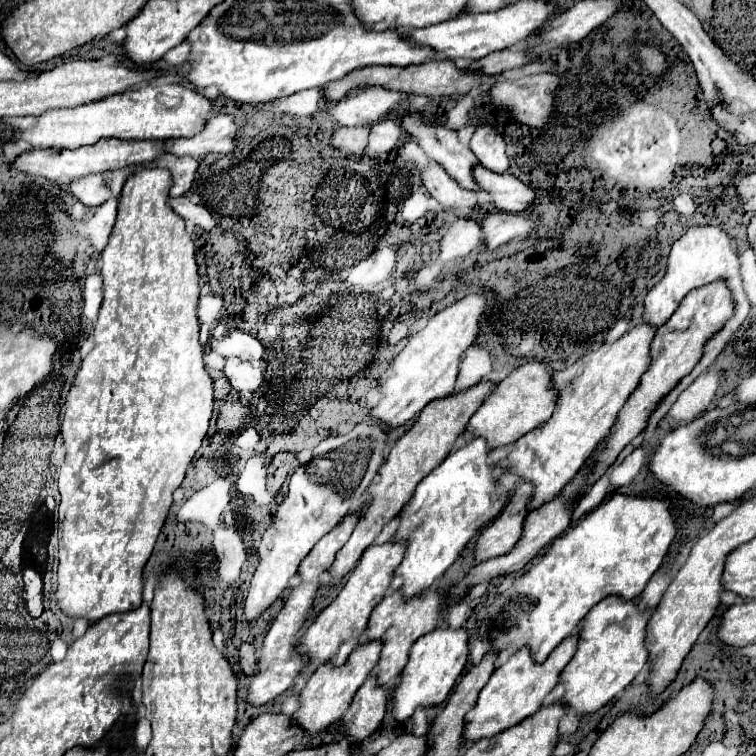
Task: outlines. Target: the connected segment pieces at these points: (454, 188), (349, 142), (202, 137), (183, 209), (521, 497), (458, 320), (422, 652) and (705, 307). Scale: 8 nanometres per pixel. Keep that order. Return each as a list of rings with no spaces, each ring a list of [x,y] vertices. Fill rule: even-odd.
[[[428,163],[420,171],[420,179],[428,193],[442,205],[442,207],[464,207],[472,209],[478,205],[478,197],[474,191],[460,187],[438,163]]]
[[[340,127],[334,131],[334,137],[332,137],[332,145],[348,155],[356,155],[360,157],[366,149],[366,135],[368,131],[358,127]]]
[[[216,115],[210,117],[206,129],[188,139],[170,139],[166,151],[172,155],[192,155],[204,157],[208,153],[232,153],[238,147],[240,125],[234,121],[234,115]]]
[[[186,195],[178,199],[170,199],[170,207],[174,207],[174,211],[186,219],[187,225],[195,225],[204,231],[210,231],[212,225],[216,225],[214,215],[204,205],[190,201],[190,197]]]
[[[518,483],[508,505],[502,509],[498,519],[490,523],[476,541],[476,561],[486,561],[490,557],[506,555],[522,537],[524,521],[530,513],[532,483]]]
[[[470,293],[454,305],[448,305],[446,309],[438,311],[418,335],[412,335],[406,347],[396,357],[396,361],[392,363],[392,373],[386,375],[386,379],[382,381],[382,399],[372,409],[372,417],[376,417],[388,427],[398,427],[414,419],[420,409],[424,409],[432,399],[450,395],[456,385],[460,357],[476,341],[486,311],[486,295]]]
[[[442,625],[434,631],[430,631],[428,635],[422,635],[414,643],[414,647],[410,649],[408,665],[404,667],[404,677],[392,691],[392,715],[398,723],[412,717],[412,713],[418,705],[422,705],[422,707],[438,705],[450,695],[456,679],[460,677],[460,673],[464,671],[464,667],[468,663],[468,637],[470,635],[464,627],[450,629],[450,627]]]
[[[716,279],[708,285],[696,287],[692,289],[682,303],[678,305],[678,309],[674,311],[674,315],[658,329],[654,341],[652,341],[652,365],[650,369],[642,375],[640,385],[636,387],[636,391],[630,395],[630,399],[626,401],[626,405],[622,407],[618,421],[614,425],[614,431],[608,439],[608,445],[602,453],[598,453],[596,457],[596,465],[594,465],[594,473],[590,475],[586,487],[582,489],[582,493],[586,493],[594,481],[598,481],[598,475],[602,475],[602,471],[606,471],[606,467],[610,467],[614,463],[614,459],[618,457],[618,453],[646,427],[648,423],[648,413],[652,413],[652,409],[656,407],[656,403],[682,379],[686,377],[694,365],[702,359],[704,355],[704,345],[726,325],[728,319],[732,319],[734,315],[734,299],[730,295],[730,289],[726,285],[724,279]]]

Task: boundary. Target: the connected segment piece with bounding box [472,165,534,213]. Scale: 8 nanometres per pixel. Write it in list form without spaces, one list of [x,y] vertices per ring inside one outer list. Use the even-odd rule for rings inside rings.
[[[476,165],[472,169],[472,177],[476,185],[492,197],[496,209],[518,213],[528,209],[534,201],[534,191],[510,173],[494,173],[482,165]]]

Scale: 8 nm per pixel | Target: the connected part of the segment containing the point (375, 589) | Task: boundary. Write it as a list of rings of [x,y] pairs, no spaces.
[[[394,539],[382,545],[370,545],[362,553],[360,561],[350,571],[348,581],[344,583],[340,593],[326,609],[322,609],[322,613],[316,617],[316,621],[306,629],[306,633],[300,639],[300,651],[306,651],[314,665],[322,665],[326,661],[332,661],[334,665],[342,665],[344,659],[350,655],[350,651],[364,639],[364,635],[368,633],[370,611],[374,611],[374,607],[390,591],[390,583],[394,579],[398,565],[402,563],[404,553],[406,553],[406,543]]]

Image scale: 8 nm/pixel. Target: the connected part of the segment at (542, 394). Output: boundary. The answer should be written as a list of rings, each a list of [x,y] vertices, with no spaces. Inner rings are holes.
[[[530,361],[498,383],[498,389],[490,395],[490,399],[486,399],[486,403],[482,403],[482,407],[470,419],[468,431],[472,435],[486,437],[492,449],[514,443],[526,431],[532,431],[546,419],[550,419],[556,407],[556,397],[558,397],[558,391],[556,387],[552,387],[552,373],[548,371],[546,363]]]

